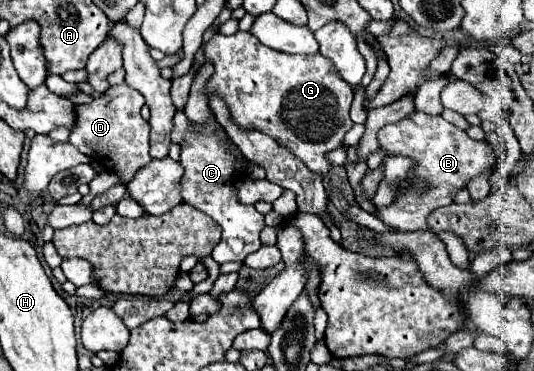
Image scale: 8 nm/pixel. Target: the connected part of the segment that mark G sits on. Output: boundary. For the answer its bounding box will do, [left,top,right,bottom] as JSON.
[201,31,353,175]

